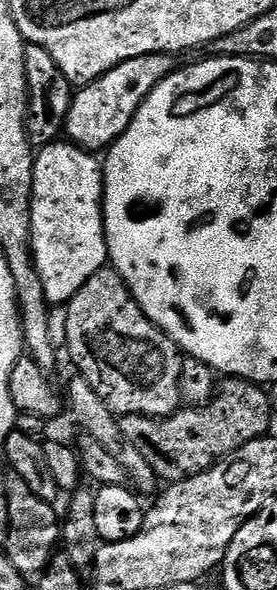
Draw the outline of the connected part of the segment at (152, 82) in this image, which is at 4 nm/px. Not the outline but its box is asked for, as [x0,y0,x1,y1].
[66,53,178,151]

